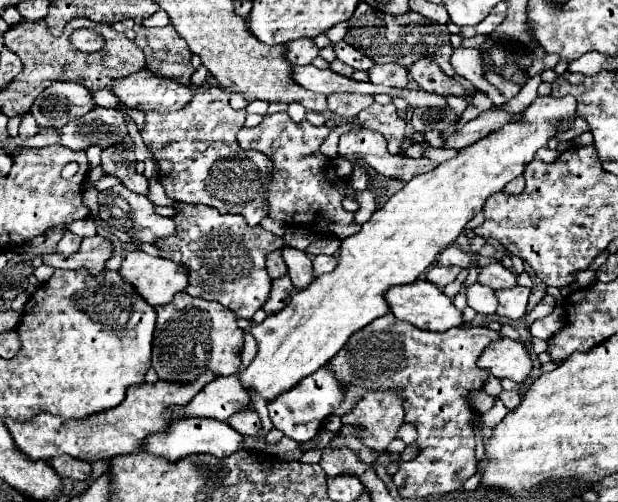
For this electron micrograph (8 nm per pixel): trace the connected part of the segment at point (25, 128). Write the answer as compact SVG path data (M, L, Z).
M27 113L24 119L22 120L22 123L20 124L19 133L18 133L19 136L25 138L32 137L36 133L38 133L38 131L39 131L39 127L36 123L36 120L34 119L34 117L32 117L32 115Z

